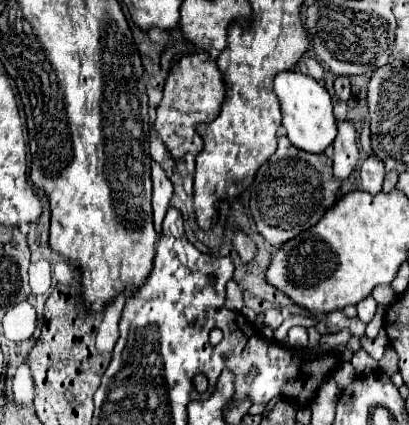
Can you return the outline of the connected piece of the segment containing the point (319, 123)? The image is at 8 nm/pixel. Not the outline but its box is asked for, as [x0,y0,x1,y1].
[275,71,337,153]

